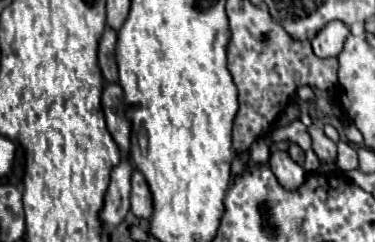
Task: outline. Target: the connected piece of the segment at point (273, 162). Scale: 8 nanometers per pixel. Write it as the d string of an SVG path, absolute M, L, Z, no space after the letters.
M274 151L270 155L270 169L286 189L296 189L306 179L306 171L286 151Z

